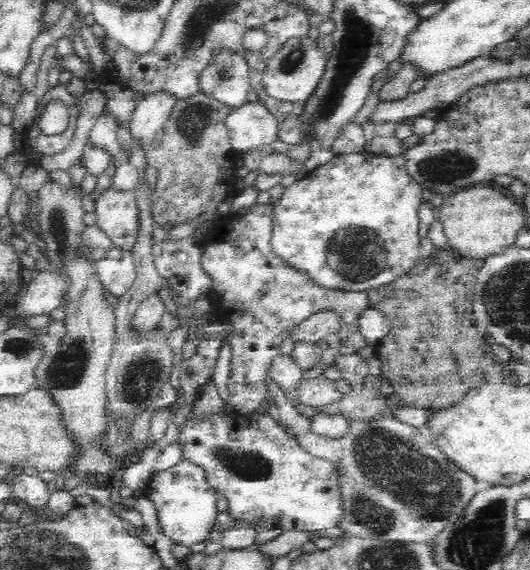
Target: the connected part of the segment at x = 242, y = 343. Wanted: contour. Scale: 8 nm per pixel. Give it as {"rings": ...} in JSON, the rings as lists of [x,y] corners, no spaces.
{"rings":[[[254,205],[242,217],[220,217],[214,221],[206,237],[206,251],[203,253],[204,270],[214,279],[211,297],[208,299],[214,312],[233,326],[233,336],[228,340],[231,345],[231,369],[227,383],[230,412],[242,416],[252,415],[260,403],[268,396],[263,384],[265,371],[269,369],[272,358],[280,352],[280,345],[287,337],[289,329],[306,321],[316,313],[331,313],[339,319],[338,336],[342,345],[364,347],[358,329],[358,321],[364,311],[371,308],[370,296],[365,291],[348,291],[344,289],[324,288],[316,285],[308,275],[288,268],[284,262],[271,252],[269,239],[271,234],[271,217],[273,205]]]}

